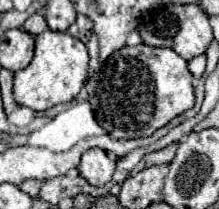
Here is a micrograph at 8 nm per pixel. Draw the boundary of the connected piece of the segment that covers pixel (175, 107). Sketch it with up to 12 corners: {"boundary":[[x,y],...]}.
{"boundary":[[144,44],[108,56],[88,100],[116,140],[194,106],[188,62]]}

